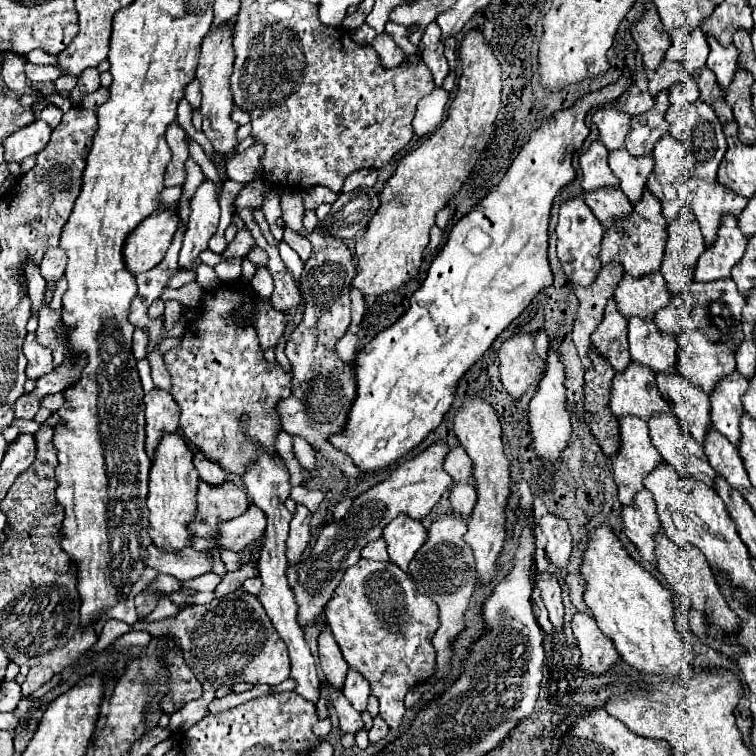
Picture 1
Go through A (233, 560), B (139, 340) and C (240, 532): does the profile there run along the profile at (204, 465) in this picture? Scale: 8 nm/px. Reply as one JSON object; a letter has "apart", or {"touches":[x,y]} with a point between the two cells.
{"A":"apart","B":"apart","C":"apart"}

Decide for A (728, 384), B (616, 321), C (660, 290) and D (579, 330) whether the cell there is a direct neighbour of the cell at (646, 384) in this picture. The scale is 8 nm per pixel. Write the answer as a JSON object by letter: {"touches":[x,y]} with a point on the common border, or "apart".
{"A":"apart","B":{"touches":[624,369]},"C":"apart","D":"apart"}

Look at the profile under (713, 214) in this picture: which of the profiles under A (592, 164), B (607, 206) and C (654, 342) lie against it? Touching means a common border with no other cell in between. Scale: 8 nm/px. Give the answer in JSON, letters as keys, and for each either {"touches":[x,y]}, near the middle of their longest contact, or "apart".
{"A":"apart","B":"apart","C":"apart"}

